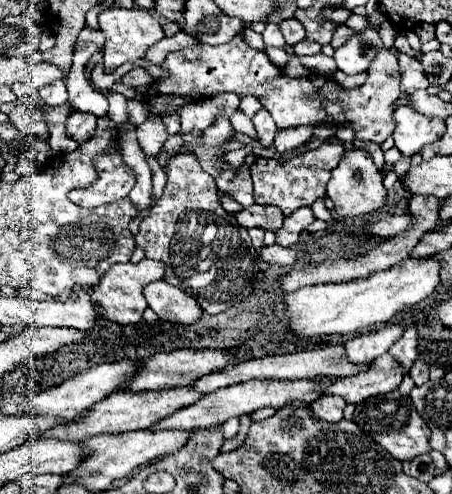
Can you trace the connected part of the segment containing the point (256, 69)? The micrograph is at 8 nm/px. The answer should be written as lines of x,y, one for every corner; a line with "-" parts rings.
241,34
221,46
193,44
183,50
171,52
163,66
169,70
169,78
151,84
147,92
147,104
153,114
177,112
183,104
193,100
181,98
211,98
221,92
235,92
239,96
259,96
263,106
273,114
279,128
295,128
301,124
341,124
349,122
355,128
355,136
381,144
393,130
393,104
399,100
399,64
397,56
389,50
379,50
377,58
367,70
367,80
361,88
341,88
331,76
303,76
287,78
269,62
265,52
253,50

